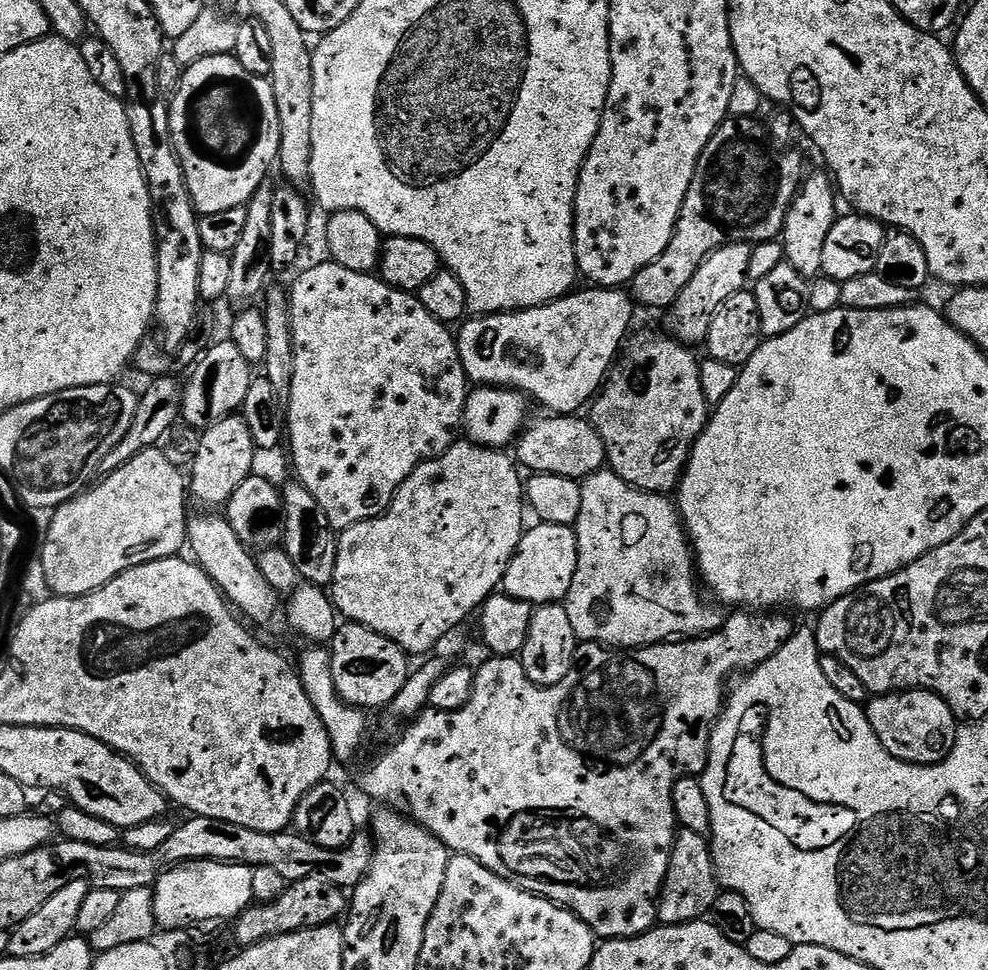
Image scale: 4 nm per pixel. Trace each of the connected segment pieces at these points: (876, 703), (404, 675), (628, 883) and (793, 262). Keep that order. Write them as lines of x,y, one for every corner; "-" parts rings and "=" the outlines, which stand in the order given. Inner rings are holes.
927,688
887,692
884,696
873,695
866,705
866,711
874,734
878,734
878,742
882,742
882,746
886,746
894,758
908,764
937,764
952,752
958,721
947,702
=
344,622
337,627
334,638
330,641
332,653
332,673
334,686
340,699
355,708
387,709
388,704
402,690
410,675
409,657
393,640
370,630
361,624
=
736,610
736,611
733,611
733,613
734,613
734,614
733,614
733,616
731,616
731,615
729,615
729,616
728,616
728,617
727,617
727,619
725,619
725,622
724,622
724,625
722,625
722,627
720,627
720,628
718,628
718,629
716,629
716,631
715,631
715,632
710,632
710,633
708,633
708,635
707,635
707,636
694,636
694,637
691,637
691,638
680,638
680,639
677,639
677,640
676,640
676,641
675,641
675,642
665,642
665,643
662,643
662,644
649,644
649,645
648,645
648,647
647,647
647,648
634,648
634,649
631,649
631,650
613,650
613,649
611,649
611,648
609,648
609,647
607,647
607,646
605,646
605,645
603,645
603,644
589,644
589,643
587,643
587,642
584,642
584,643
581,643
581,644
580,644
580,645
579,645
579,647
577,647
577,650
576,650
576,663
575,663
575,664
573,664
573,666
572,666
572,669
571,669
571,670
570,670
570,674
566,674
566,678
562,678
562,682
558,682
558,683
557,683
557,684
555,684
555,685
554,685
554,686
546,686
546,687
545,687
545,688
543,688
543,687
542,687
542,686
538,686
538,685
537,685
537,684
535,684
535,683
534,683
534,682
530,682
530,678
526,678
526,670
525,670
525,669
524,669
524,668
523,668
523,667
522,667
522,666
521,666
521,665
520,665
520,661
519,661
519,659
517,659
517,657
514,657
514,656
492,656
492,657
491,657
491,658
488,658
488,661
486,661
486,662
485,662
485,664
484,664
484,665
482,665
482,666
481,666
481,668
479,668
479,667
477,667
477,668
476,668
476,669
475,669
475,674
476,674
476,677
475,677
475,678
474,678
474,690
473,690
473,691
472,691
472,693
471,693
471,694
470,694
470,702
466,702
466,706
462,706
462,710
454,710
454,711
453,711
453,712
438,712
438,711
435,711
435,710
425,710
425,711
423,711
423,712
421,712
421,713
420,713
420,715
419,715
419,716
417,716
417,717
416,717
416,719
415,719
415,720
413,720
413,721
411,721
411,723
409,723
409,724
408,724
408,725
407,725
407,727
405,727
405,728
404,728
404,729
403,729
403,732
404,732
404,731
405,731
405,732
404,732
404,737
402,737
402,738
401,738
401,740
400,740
400,741
398,741
398,742
397,742
397,744
396,744
396,745
394,745
394,746
393,746
393,748
392,748
392,749
390,749
390,750
389,750
389,752
384,752
384,753
382,753
382,754
381,754
381,756
380,756
380,757
378,757
378,758
377,758
377,760
376,760
376,761
374,761
374,762
373,762
373,764
372,764
372,765
370,765
370,766
369,766
369,768
368,768
368,769
366,769
366,770
365,770
365,772
364,772
364,792
365,792
365,794
366,794
366,795
368,795
368,796
369,796
369,798
370,798
370,799
372,799
372,800
385,800
385,802
386,802
386,803
388,803
388,804
385,804
385,805
388,805
388,806
391,806
391,807
392,807
392,808
393,808
393,809
396,809
396,810
399,810
399,811
400,811
400,812
401,812
401,813
404,813
404,814
407,814
407,815
408,815
408,816
409,816
409,817
411,817
411,819
413,819
413,820
415,820
415,821
416,821
416,823
418,823
418,824
421,824
421,825
422,825
422,827
424,827
424,828
425,828
425,830
427,830
427,831
428,831
428,832
429,832
429,833
430,833
430,834
434,834
434,835
435,835
435,836
437,836
437,838
438,838
438,839
440,839
440,841
442,841
442,843
443,843
443,844
444,844
444,845
445,845
445,846
447,846
447,848
448,848
448,850
449,850
449,853
452,853
452,854
463,854
463,855
465,855
465,856
469,856
469,857
470,857
470,858
474,858
474,859
475,859
475,860
477,860
477,861
478,861
478,862
482,862
482,866
486,866
486,870
490,870
490,871
491,871
491,872
493,872
493,873
494,873
494,874
498,874
498,878
502,878
502,879
503,879
503,880
505,880
505,881
506,881
506,882
510,882
510,883
511,883
511,884
513,884
513,885
514,885
514,886
518,886
518,887
519,887
519,888
521,888
521,889
522,889
522,890
523,890
523,891
524,891
524,892
529,892
529,893
530,893
530,894
534,894
534,895
535,895
535,896
541,896
541,897
542,897
542,898
546,898
546,899
547,899
547,900
553,900
553,901
554,901
554,902
555,902
555,904
561,904
561,905
562,905
562,906
563,906
563,907
564,907
564,908
568,908
568,909
569,909
569,910
570,910
570,911
571,911
571,912
572,912
572,913
573,913
573,914
575,914
575,916
576,916
576,917
578,917
578,918
579,918
579,920
581,920
581,921
582,921
582,922
586,922
586,926
590,926
590,930
591,930
591,931
592,931
592,933
594,933
594,935
595,935
595,936
596,936
596,937
597,937
597,938
599,938
599,939
600,939
600,940
601,940
601,941
605,941
605,940
624,940
624,939
625,939
625,938
627,938
627,937
628,937
628,936
641,936
641,935
642,935
642,933
644,933
644,932
649,932
649,931
650,931
650,930
651,930
651,928
652,928
652,927
654,927
654,925
655,925
655,924
656,924
656,923
657,923
657,918
656,918
656,906
657,906
657,903
658,903
658,901
659,901
659,898
660,898
660,891
661,891
661,890
662,890
662,886
663,886
663,885
664,885
664,879
665,879
665,878
666,878
666,874
667,874
667,873
668,873
668,867
669,867
669,866
670,866
670,858
671,858
671,857
672,857
672,848
673,848
673,846
674,846
674,845
675,845
675,844
676,844
676,834
677,834
677,831
678,831
678,825
677,825
677,823
676,823
676,815
675,815
675,814
674,814
674,782
678,782
678,781
679,781
679,780
681,780
681,779
682,779
682,777
683,777
683,776
694,776
694,777
697,777
697,778
699,778
699,777
701,777
701,776
703,776
703,774
704,774
704,767
705,767
705,766
706,766
706,765
708,765
708,740
709,740
709,738
711,738
711,737
712,737
712,727
713,727
713,726
714,726
714,725
716,725
716,720
717,720
717,718
718,718
718,717
719,717
719,716
720,716
720,713
721,713
721,712
723,712
723,710
724,710
724,706
725,706
725,703
726,703
726,693
727,693
727,692
728,692
728,691
729,691
729,688
730,688
730,683
729,683
729,684
728,684
728,679
730,679
730,678
731,678
731,676
732,676
732,675
734,675
734,674
735,674
735,672
740,672
740,673
739,673
739,674
744,674
744,673
747,673
747,672
748,672
748,671
749,671
749,670
751,670
751,669
754,669
754,668
757,668
757,666
758,666
758,665
760,665
760,664
761,664
761,663
762,663
762,662
766,662
766,661
767,661
767,660
769,660
769,659
770,659
770,658
774,658
774,654
778,654
778,650
782,650
782,646
786,646
786,642
790,642
790,638
791,638
791,637
792,637
792,636
793,636
793,634
794,634
794,627
793,627
793,628
792,628
792,620
791,620
791,618
790,618
790,617
788,617
788,616
784,616
784,615
788,615
788,614
785,614
785,613
784,613
784,612
783,612
783,611
780,611
780,610
=
824,170
809,171
800,189
796,191
794,202
786,214
782,233
785,261
790,266
794,266
794,270
798,270
798,274
802,274
810,282
822,273
822,253
824,253
826,237
830,235
830,230
838,219
836,200
838,201
838,192
834,187
833,177

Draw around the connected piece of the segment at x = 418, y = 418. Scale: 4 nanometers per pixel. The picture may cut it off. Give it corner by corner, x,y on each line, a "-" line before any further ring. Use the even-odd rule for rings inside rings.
331,262
316,264
313,268
306,269
293,282
288,305
292,311
294,378
290,402
286,405
286,444
287,447
292,447
292,464
296,467
295,479
302,486
306,486
310,494
314,494
332,529
343,530
358,522
381,516
391,506
396,491
404,485
406,478
410,478
410,474
414,474
418,465
446,454
446,450
454,443
452,431
459,429
464,423
464,407
468,401
470,381
460,361
460,351
453,329
434,318
430,310
422,306
419,295
392,288
385,280
380,279
379,275
346,270
346,266

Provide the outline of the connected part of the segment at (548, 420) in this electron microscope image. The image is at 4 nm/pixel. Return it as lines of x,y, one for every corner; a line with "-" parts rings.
576,414
545,417
545,420
533,419
515,441
514,456
521,469
529,468
527,471
532,474
558,474
558,478
582,482
605,467
608,455
604,443
587,419
579,420
581,417

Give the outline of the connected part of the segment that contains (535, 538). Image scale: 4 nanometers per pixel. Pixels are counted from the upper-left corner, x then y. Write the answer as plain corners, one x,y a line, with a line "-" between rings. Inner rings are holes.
536,522
525,531
518,542
514,558
504,575
502,592
522,602
539,606
541,604
558,604
568,599
568,591
574,582
578,570
578,538
573,525
558,526

